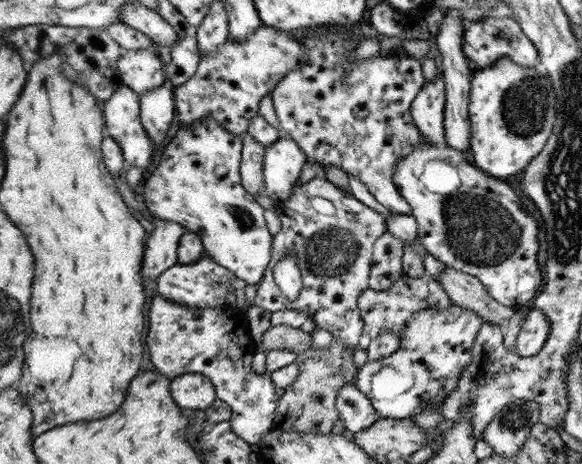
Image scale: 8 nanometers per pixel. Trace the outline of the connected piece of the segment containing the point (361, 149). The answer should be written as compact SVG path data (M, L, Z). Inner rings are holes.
M328 30L321 35L311 35L302 39L310 63L291 69L286 73L285 79L270 93L281 125L281 136L293 138L298 142L298 145L305 150L307 164L311 165L314 161L318 161L319 174L324 174L324 168L328 165L341 167L345 173L354 175L363 185L366 185L369 193L372 193L373 197L390 212L412 215L410 202L402 196L394 181L394 175L396 163L407 151L410 151L411 147L419 143L429 144L415 125L410 112L415 96L422 91L427 82L421 72L421 61L404 54L399 58L398 53L353 61L346 60L346 55L349 55L364 40L353 31Z

